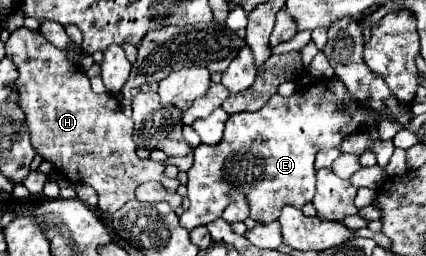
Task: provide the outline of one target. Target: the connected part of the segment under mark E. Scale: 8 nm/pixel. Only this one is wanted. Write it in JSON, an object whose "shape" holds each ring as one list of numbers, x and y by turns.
{"shape":[[336,77,320,79,320,83,306,85,304,89,298,89,290,97,274,95,262,109,258,109,254,113,230,115,220,143,216,143,216,145,200,143,194,149,194,165,188,171,188,201,190,201,190,205,180,215,182,227,190,231,198,225,206,225,206,223,218,219,224,213,224,209,228,207,232,191,240,191,246,197,248,205,250,205,250,217,260,223,276,221,280,217,280,209,284,205,294,205,294,207,302,209,314,197,314,187,316,187,314,157,316,157,316,153,320,149,338,147,346,135,364,127,364,119,366,119,366,115,364,115,364,109,360,107,360,101,354,99]]}

